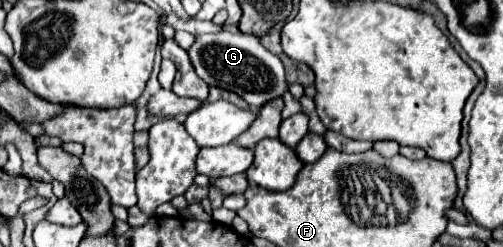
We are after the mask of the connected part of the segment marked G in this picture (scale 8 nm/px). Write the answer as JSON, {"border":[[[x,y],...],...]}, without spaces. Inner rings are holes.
{"border":[[[200,34],[196,36],[196,42],[188,50],[192,66],[196,74],[208,84],[216,88],[224,88],[230,92],[236,92],[238,96],[244,96],[244,100],[258,108],[264,102],[282,96],[288,90],[286,78],[284,78],[284,66],[278,56],[268,52],[260,40],[252,34]]]}

